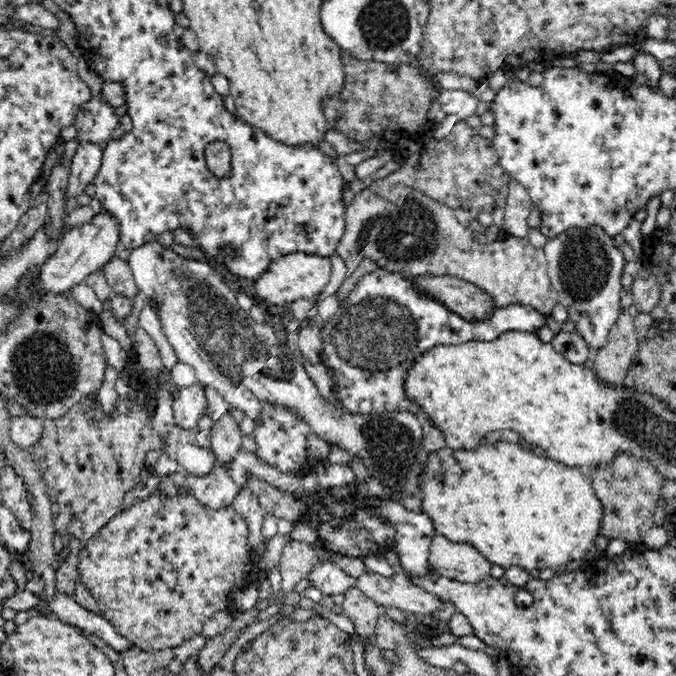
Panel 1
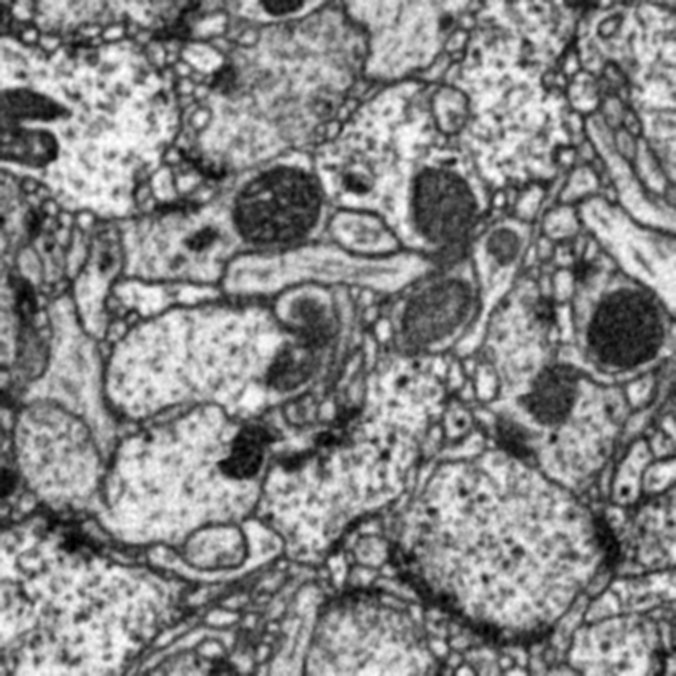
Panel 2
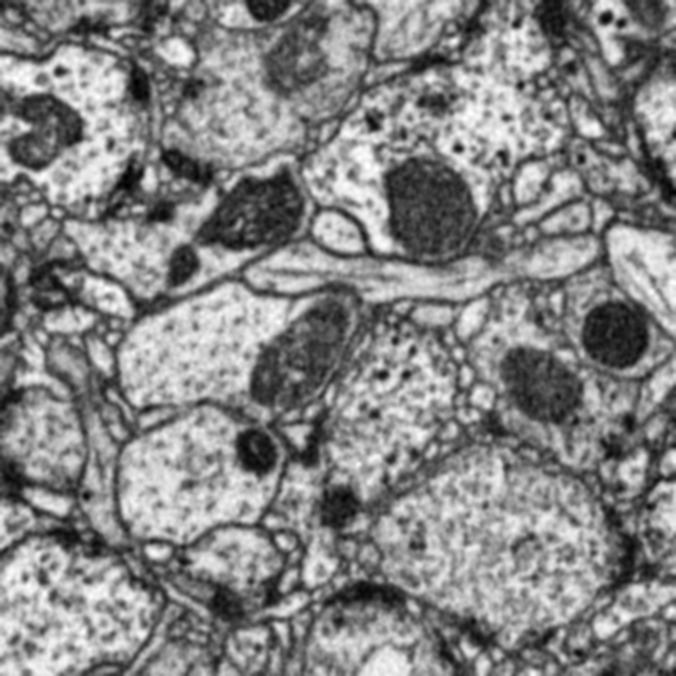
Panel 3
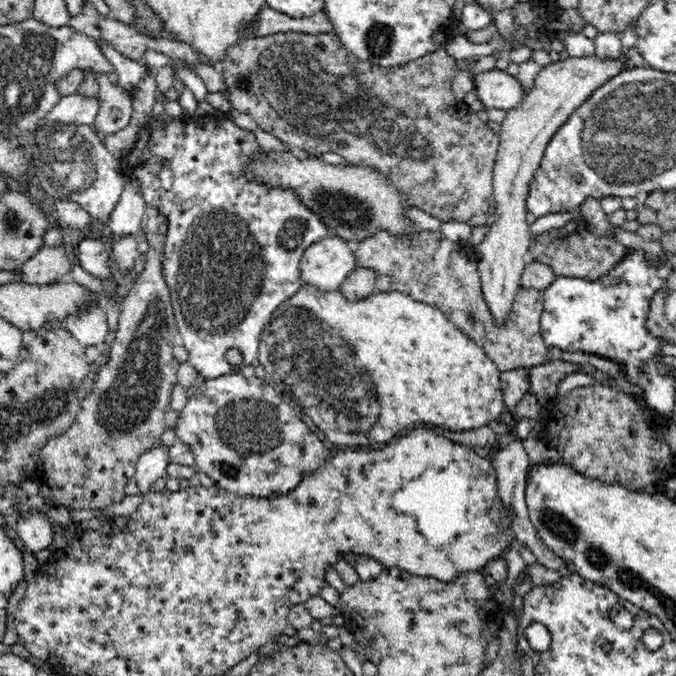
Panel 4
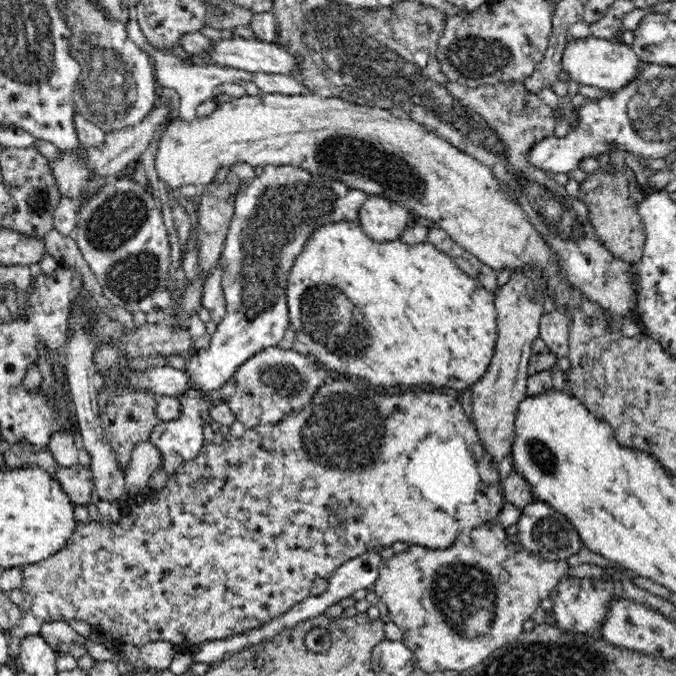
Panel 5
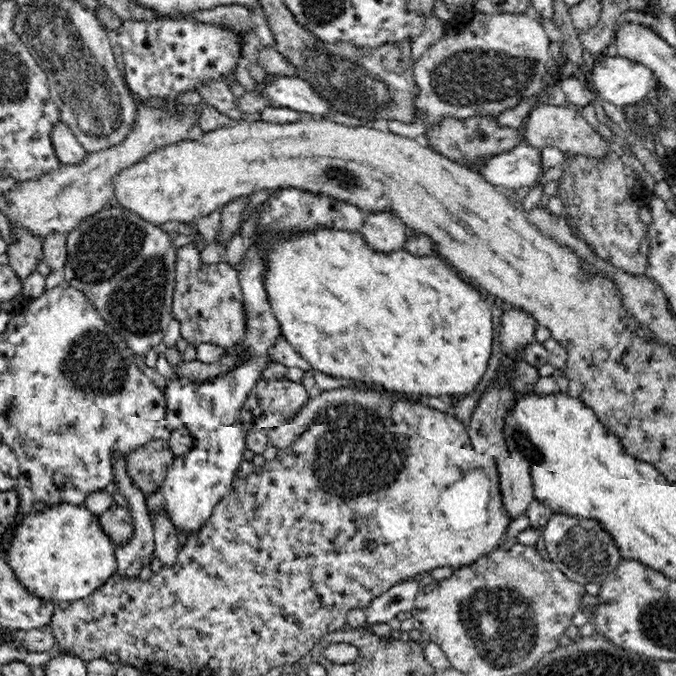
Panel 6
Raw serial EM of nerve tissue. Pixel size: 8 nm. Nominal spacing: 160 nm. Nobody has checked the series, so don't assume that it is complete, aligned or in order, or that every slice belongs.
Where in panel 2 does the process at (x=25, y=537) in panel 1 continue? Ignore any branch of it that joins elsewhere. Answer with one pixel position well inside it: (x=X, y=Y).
(x=660, y=475)

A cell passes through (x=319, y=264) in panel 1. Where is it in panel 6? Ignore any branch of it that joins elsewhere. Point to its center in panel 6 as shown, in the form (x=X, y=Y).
(x=386, y=232)

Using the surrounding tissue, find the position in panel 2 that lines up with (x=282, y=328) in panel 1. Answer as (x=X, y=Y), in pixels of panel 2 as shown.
(x=390, y=285)

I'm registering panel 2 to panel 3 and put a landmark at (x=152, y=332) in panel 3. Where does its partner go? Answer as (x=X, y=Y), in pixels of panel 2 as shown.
(x=160, y=329)

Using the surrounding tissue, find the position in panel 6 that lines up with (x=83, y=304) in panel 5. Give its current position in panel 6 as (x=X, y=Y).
(x=82, y=338)

